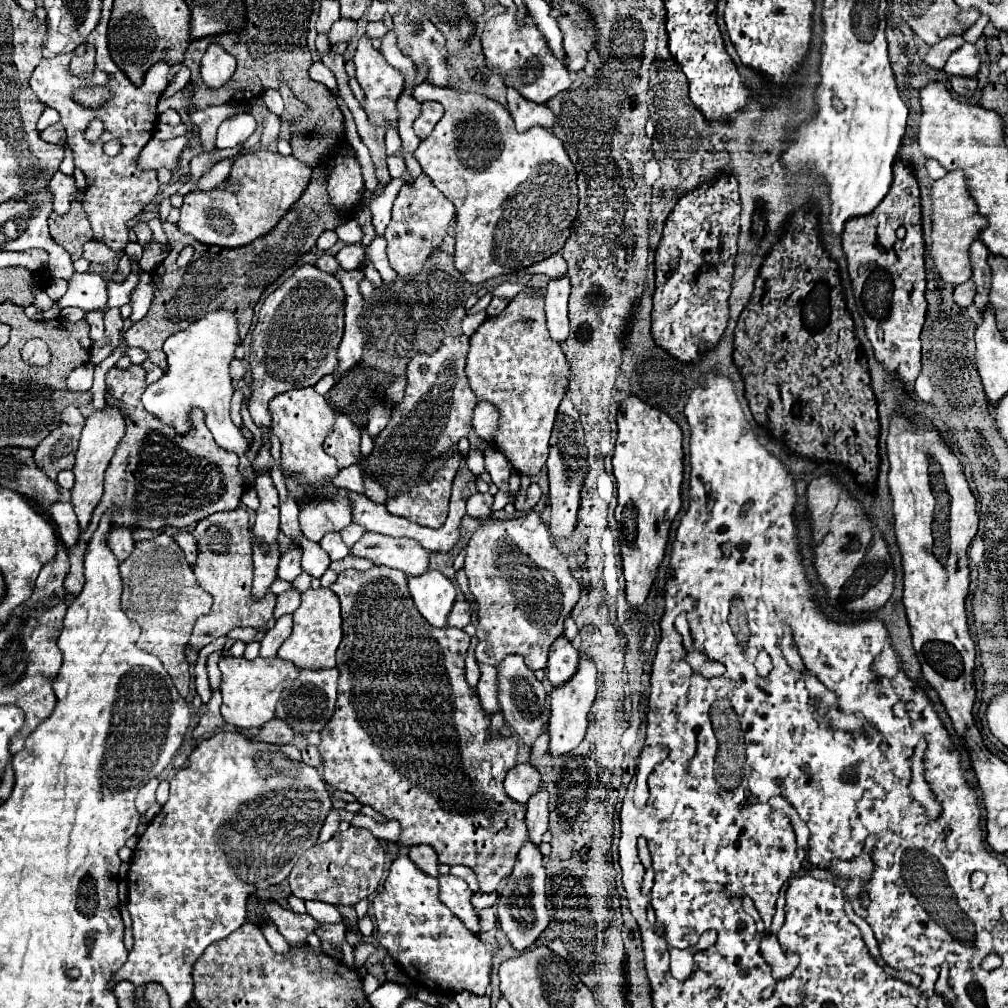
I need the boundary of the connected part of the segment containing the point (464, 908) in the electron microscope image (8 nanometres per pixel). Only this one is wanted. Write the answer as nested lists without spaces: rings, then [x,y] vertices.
[[[440,875],[438,881],[440,881],[440,899],[446,903],[446,907],[454,911],[454,915],[466,925],[466,929],[470,929],[472,933],[480,933],[480,917],[470,903],[472,891],[466,885],[466,881],[454,875]]]

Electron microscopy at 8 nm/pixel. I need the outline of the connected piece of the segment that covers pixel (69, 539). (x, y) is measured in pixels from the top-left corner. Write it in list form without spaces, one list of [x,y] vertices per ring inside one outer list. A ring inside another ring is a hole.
[[[58,501],[58,503],[50,503],[46,509],[48,509],[52,521],[56,523],[58,535],[64,541],[64,545],[74,547],[78,543],[78,535],[80,535],[74,507],[70,507],[70,503]]]

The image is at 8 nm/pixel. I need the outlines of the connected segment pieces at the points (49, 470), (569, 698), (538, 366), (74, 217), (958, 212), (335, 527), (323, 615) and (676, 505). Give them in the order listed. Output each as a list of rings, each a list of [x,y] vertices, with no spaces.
[[[70,405],[62,413],[62,425],[54,429],[36,449],[34,461],[36,465],[54,481],[56,475],[64,469],[74,467],[74,455],[80,441],[80,431],[84,427],[82,413]]]
[[[588,657],[580,659],[580,667],[578,667],[576,675],[572,677],[572,681],[568,681],[562,687],[556,687],[550,695],[550,699],[552,699],[552,707],[550,707],[550,723],[548,723],[548,733],[550,733],[550,749],[548,751],[552,753],[552,757],[560,757],[564,753],[574,751],[586,735],[588,713],[596,699],[596,667],[594,667],[594,663]]]
[[[540,291],[538,297],[530,297],[526,293],[520,293],[512,303],[506,305],[506,309],[498,317],[488,317],[478,331],[470,337],[470,353],[468,353],[468,365],[466,375],[470,379],[470,387],[476,393],[476,397],[484,397],[490,403],[494,403],[500,409],[500,427],[496,437],[496,447],[512,461],[514,469],[522,475],[538,475],[540,469],[546,465],[548,459],[548,439],[554,427],[558,405],[568,389],[568,375],[570,365],[560,349],[558,343],[554,343],[546,329],[546,317],[544,317],[544,291]]]
[[[74,201],[70,207],[70,213],[64,217],[60,217],[52,211],[48,224],[51,237],[70,253],[72,261],[80,259],[82,245],[92,239],[92,227],[88,223],[82,203]]]
[[[950,171],[942,179],[932,185],[932,249],[930,255],[940,271],[940,277],[946,283],[960,285],[972,277],[968,249],[972,241],[980,237],[980,233],[988,227],[986,217],[982,217],[976,209],[974,199],[968,193],[964,171]]]
[[[338,489],[334,497],[322,495],[304,501],[300,507],[300,529],[306,539],[320,541],[328,531],[342,531],[352,522],[350,503],[346,501],[346,489]]]
[[[308,589],[302,593],[302,603],[294,611],[292,619],[292,633],[282,643],[278,657],[284,661],[292,661],[294,665],[300,665],[300,669],[330,669],[336,667],[334,653],[342,640],[342,617],[340,601],[330,589]]]
[[[634,395],[620,403],[616,417],[618,439],[612,457],[618,487],[616,521],[620,529],[618,539],[626,577],[626,599],[636,609],[648,597],[654,573],[664,557],[672,519],[682,507],[682,431],[666,413],[650,407]]]

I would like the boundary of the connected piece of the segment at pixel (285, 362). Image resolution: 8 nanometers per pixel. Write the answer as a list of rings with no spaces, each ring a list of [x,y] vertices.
[[[302,265],[266,297],[258,315],[258,325],[252,333],[250,349],[250,415],[262,429],[270,427],[268,403],[272,397],[290,389],[312,387],[320,377],[336,369],[336,349],[344,331],[344,303],[344,289],[336,277],[314,265]]]

